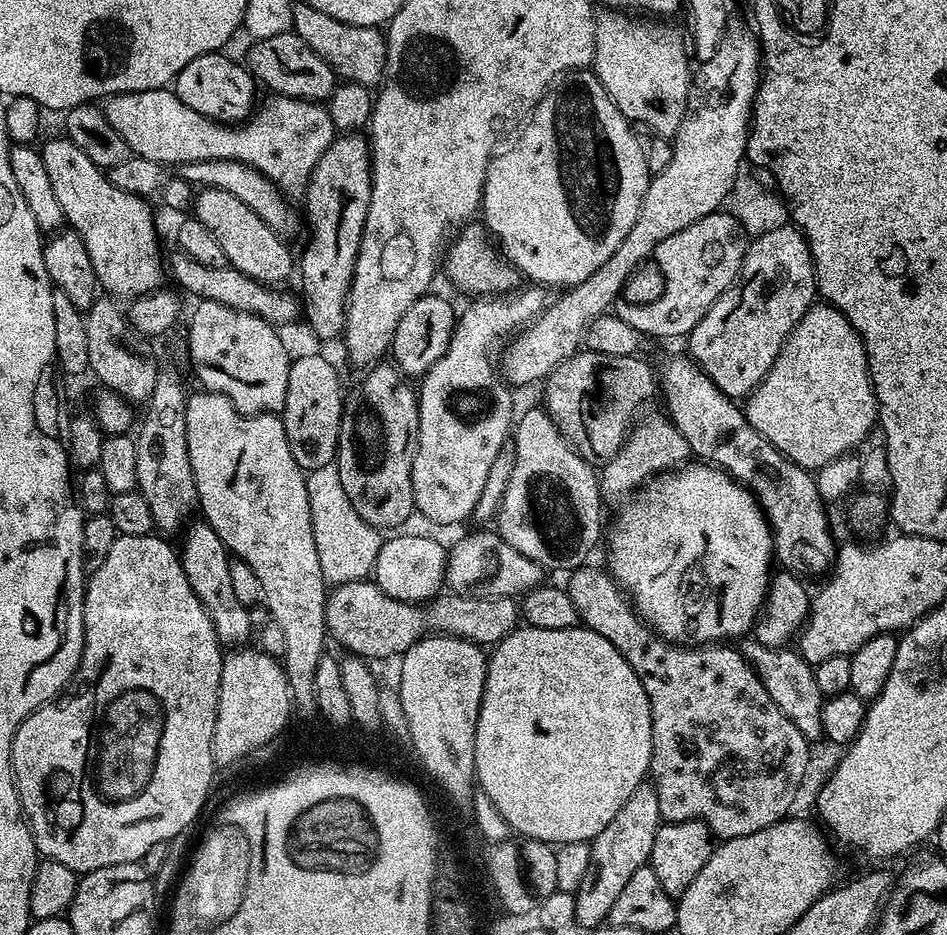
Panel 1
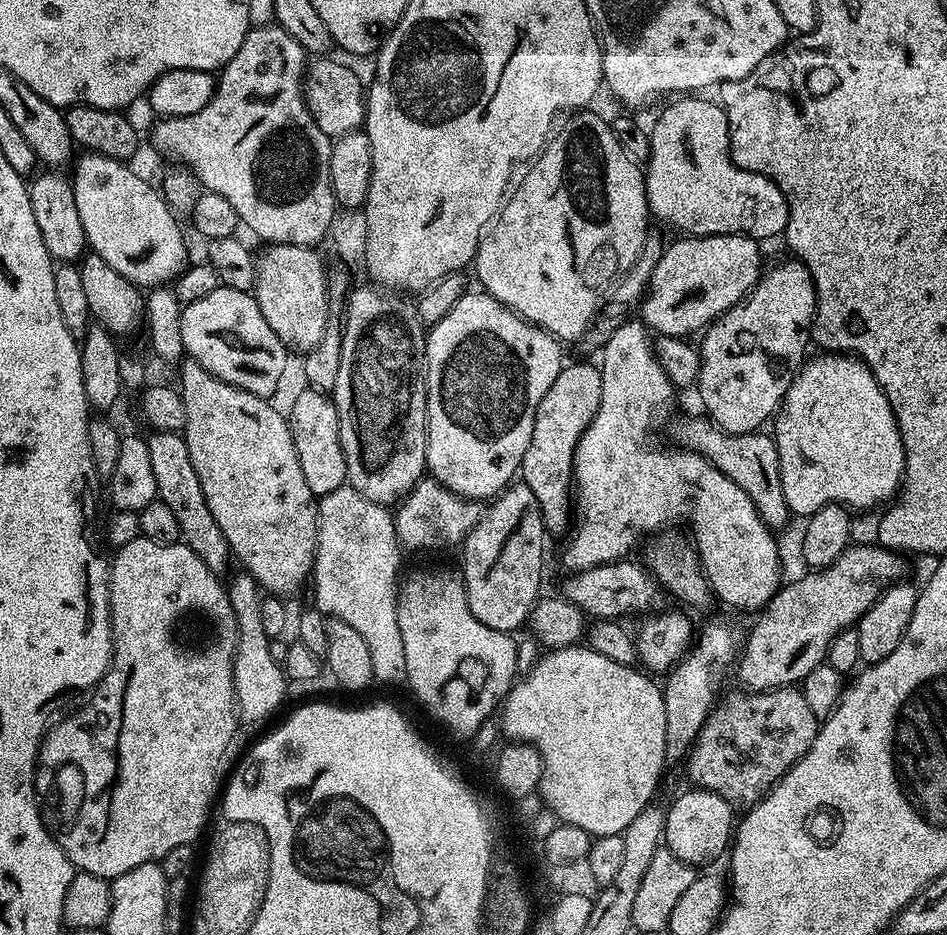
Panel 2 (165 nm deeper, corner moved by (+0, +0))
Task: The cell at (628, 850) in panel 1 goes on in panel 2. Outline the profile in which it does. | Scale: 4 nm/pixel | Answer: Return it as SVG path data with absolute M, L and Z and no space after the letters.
M708 624L699 629L694 643L688 651L672 665L663 677L662 691L666 706L666 754L665 765L672 766L687 757L701 725L712 710L720 688L720 679L728 668L728 663L738 656L738 640L728 624Z

